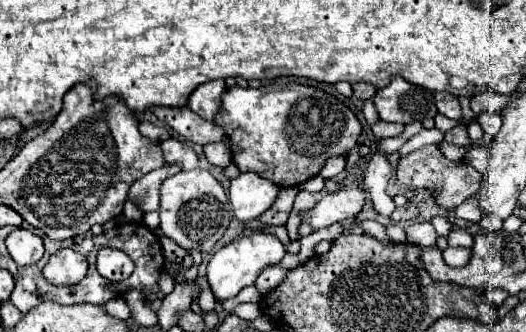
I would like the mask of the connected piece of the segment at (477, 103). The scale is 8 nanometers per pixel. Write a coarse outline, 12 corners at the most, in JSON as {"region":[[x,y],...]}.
{"region":[[486,92],[470,98],[476,116],[500,112],[508,102],[504,94]]}

